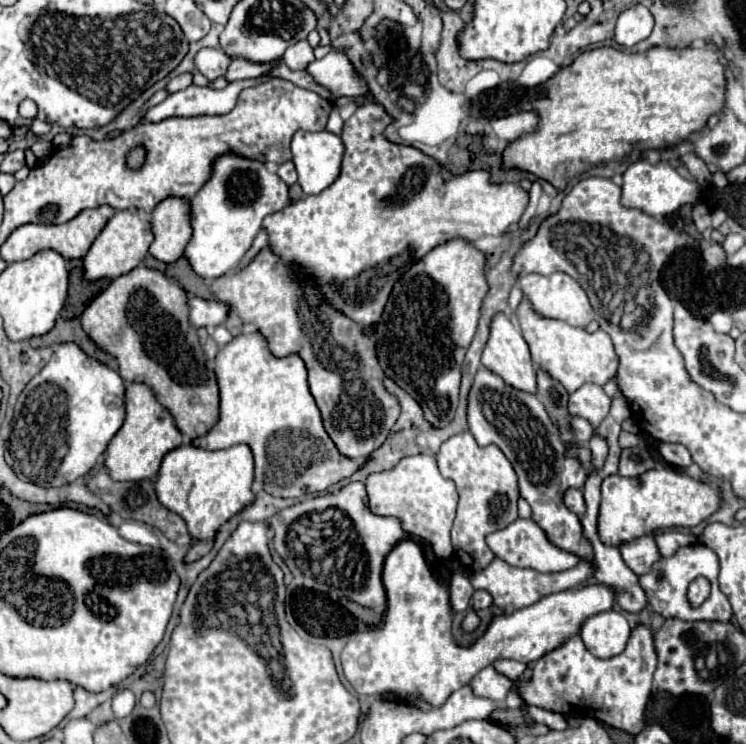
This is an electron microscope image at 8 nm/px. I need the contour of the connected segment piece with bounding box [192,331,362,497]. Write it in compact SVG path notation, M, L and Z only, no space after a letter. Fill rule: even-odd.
M256 331L250 335L242 333L234 337L218 351L214 363L216 381L220 387L220 415L216 425L204 437L196 437L192 445L206 451L226 449L236 443L248 445L254 455L254 481L258 481L264 491L274 497L302 497L308 493L324 491L328 485L350 477L360 469L362 461L352 461L338 455L338 449L334 447L334 443L330 443L330 437L322 427L314 397L308 389L306 365L302 363L302 359L298 359L298 355L282 359L270 355L270 351L266 351L266 339L262 339L262 335L258 335Z

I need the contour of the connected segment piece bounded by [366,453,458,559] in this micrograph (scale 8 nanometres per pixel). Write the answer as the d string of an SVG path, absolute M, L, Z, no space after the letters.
M434 455L404 457L388 471L372 473L366 479L370 509L376 515L390 515L402 519L402 527L420 541L428 541L440 559L448 559L454 553L450 541L450 529L458 505L458 493L452 479L440 475Z

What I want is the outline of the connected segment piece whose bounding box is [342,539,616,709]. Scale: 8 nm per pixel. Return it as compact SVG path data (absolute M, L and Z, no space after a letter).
M404 539L402 543L390 551L382 571L388 595L384 625L350 635L350 641L342 649L344 675L356 693L362 695L392 693L400 699L418 695L418 699L434 709L442 707L454 691L468 685L494 659L538 661L570 637L580 635L580 627L588 617L612 609L616 601L614 589L602 583L554 593L512 615L494 617L486 633L472 647L464 649L452 641L452 609L446 587L432 575L422 547L414 545L414 539Z

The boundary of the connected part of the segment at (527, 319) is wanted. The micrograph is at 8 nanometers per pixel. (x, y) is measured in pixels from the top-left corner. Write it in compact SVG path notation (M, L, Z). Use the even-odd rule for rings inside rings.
M524 297L516 309L516 321L522 329L522 335L530 347L532 363L536 369L542 369L552 379L560 381L568 393L574 393L584 383L604 385L618 371L618 357L614 353L610 335L602 329L588 333L584 327L570 327L564 331L564 321L548 319L534 311L532 303Z

